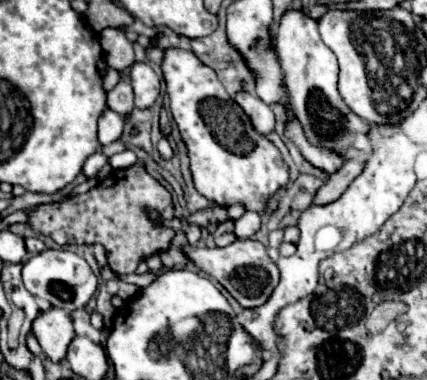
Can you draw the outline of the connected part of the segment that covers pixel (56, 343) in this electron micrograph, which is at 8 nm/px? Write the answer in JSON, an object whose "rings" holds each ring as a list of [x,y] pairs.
{"rings":[[[50,308],[40,312],[32,322],[32,332],[40,342],[44,354],[52,362],[62,362],[68,350],[68,344],[76,336],[72,328],[72,318],[62,308]]]}

